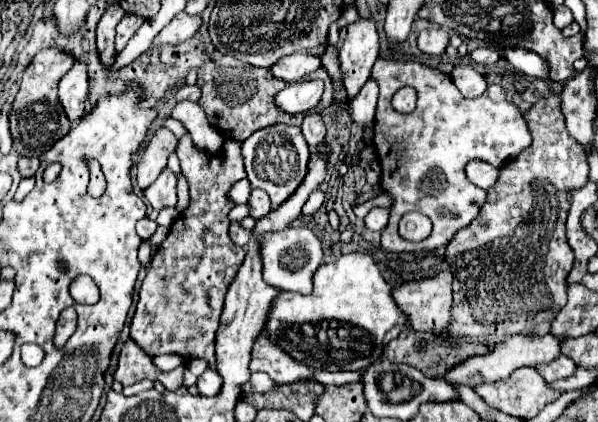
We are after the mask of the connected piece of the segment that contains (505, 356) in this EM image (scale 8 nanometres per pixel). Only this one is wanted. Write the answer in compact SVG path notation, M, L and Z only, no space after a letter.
M550 334L544 338L510 338L508 342L504 342L504 346L496 346L496 350L492 354L468 358L468 362L454 366L452 370L448 370L446 380L450 384L458 382L458 384L466 384L472 388L480 382L496 382L500 378L508 378L508 374L512 374L512 370L516 370L520 366L534 366L540 362L548 362L556 356L560 356L560 338L552 338Z

